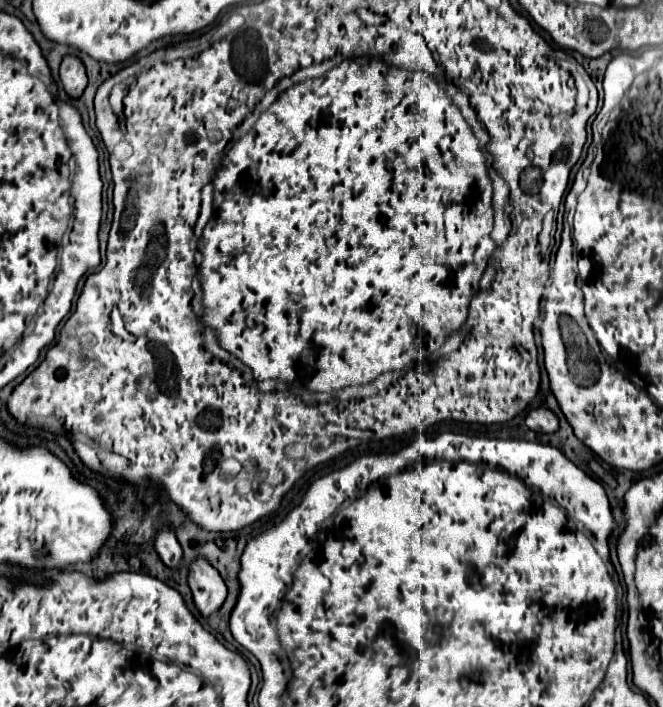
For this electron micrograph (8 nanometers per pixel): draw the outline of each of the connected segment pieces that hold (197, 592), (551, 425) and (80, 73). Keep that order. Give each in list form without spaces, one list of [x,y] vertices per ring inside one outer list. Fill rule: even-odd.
[[[202,558],[190,566],[188,586],[192,590],[194,604],[204,618],[210,618],[212,614],[216,614],[222,608],[222,604],[226,602],[228,588],[224,584],[222,576],[218,574],[216,568],[212,568]]]
[[[534,408],[534,410],[530,410],[524,422],[526,422],[526,426],[530,430],[540,432],[540,434],[554,434],[560,428],[558,416],[552,410],[548,410],[548,408]]]
[[[66,54],[62,58],[62,64],[60,64],[60,78],[62,78],[62,84],[64,84],[64,90],[68,96],[72,98],[78,98],[82,96],[86,84],[88,84],[88,78],[86,78],[86,68],[82,64],[82,60],[78,56],[72,56],[72,54]]]

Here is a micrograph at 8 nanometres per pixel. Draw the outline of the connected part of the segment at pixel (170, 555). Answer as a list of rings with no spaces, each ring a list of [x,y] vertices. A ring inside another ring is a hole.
[[[166,528],[156,536],[156,550],[168,568],[178,568],[182,564],[182,548],[172,530]]]

